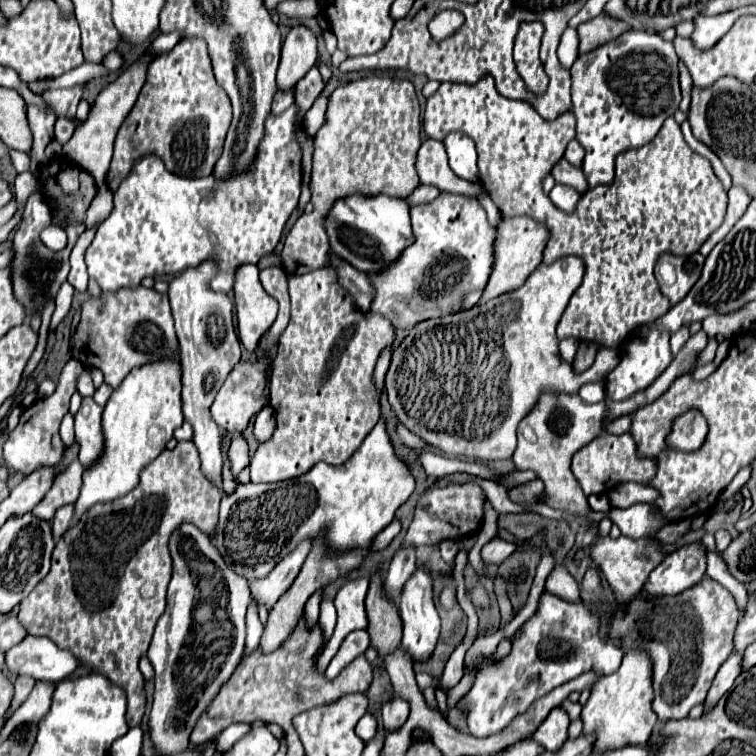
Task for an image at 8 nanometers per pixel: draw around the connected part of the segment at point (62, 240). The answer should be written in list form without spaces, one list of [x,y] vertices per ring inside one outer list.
[[[54,225],[46,227],[46,229],[40,233],[40,241],[42,241],[42,245],[46,245],[50,251],[62,251],[62,249],[66,247],[66,243],[68,243],[64,229],[54,227]]]

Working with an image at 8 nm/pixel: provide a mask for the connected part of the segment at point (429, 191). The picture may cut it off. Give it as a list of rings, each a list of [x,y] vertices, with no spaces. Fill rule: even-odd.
[[[418,185],[418,187],[412,191],[412,195],[408,197],[408,201],[410,201],[412,205],[430,203],[430,201],[434,201],[438,195],[440,195],[440,189],[438,189],[438,187],[434,187],[434,185]]]

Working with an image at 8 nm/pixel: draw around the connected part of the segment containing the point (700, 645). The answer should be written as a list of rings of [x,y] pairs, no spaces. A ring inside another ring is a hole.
[[[702,579],[698,585],[686,589],[674,597],[658,597],[658,599],[642,599],[640,595],[628,605],[626,615],[616,611],[616,617],[610,625],[610,637],[620,637],[624,649],[644,649],[652,657],[654,663],[654,711],[658,721],[664,725],[672,719],[688,717],[688,711],[706,699],[706,693],[720,669],[720,665],[732,653],[732,635],[738,625],[740,609],[736,599],[716,581]]]

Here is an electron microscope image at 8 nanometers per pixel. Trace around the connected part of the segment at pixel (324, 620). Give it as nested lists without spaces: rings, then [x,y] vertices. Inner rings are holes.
[[[326,597],[326,599],[322,599],[318,625],[322,627],[324,639],[328,641],[328,639],[332,637],[332,631],[334,631],[334,625],[336,625],[336,609],[334,609],[334,603],[332,603],[332,599],[328,599],[328,597]]]

